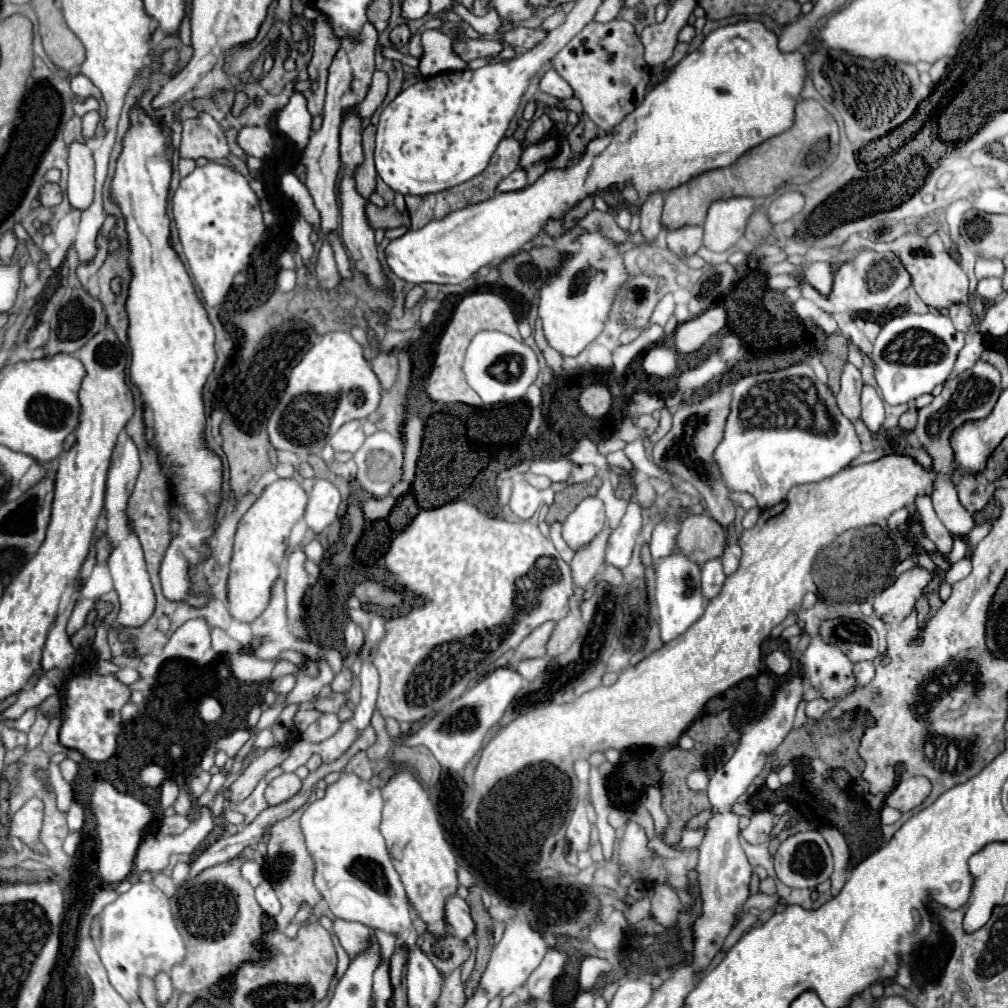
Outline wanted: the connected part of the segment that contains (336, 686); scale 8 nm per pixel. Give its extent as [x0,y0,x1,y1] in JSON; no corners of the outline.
[330,668,354,692]

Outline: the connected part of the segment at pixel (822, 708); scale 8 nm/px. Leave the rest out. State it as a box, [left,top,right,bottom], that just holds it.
[806,698,840,720]

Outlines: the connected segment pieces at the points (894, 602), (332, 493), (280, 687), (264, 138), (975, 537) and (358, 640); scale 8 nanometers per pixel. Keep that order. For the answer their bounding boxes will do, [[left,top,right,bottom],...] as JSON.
[[874,568,932,624],[304,480,340,534],[274,674,296,694],[236,126,272,158],[966,522,992,552],[344,622,364,654]]

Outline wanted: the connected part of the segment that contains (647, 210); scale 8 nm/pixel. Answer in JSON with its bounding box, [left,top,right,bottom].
[640,192,664,242]

